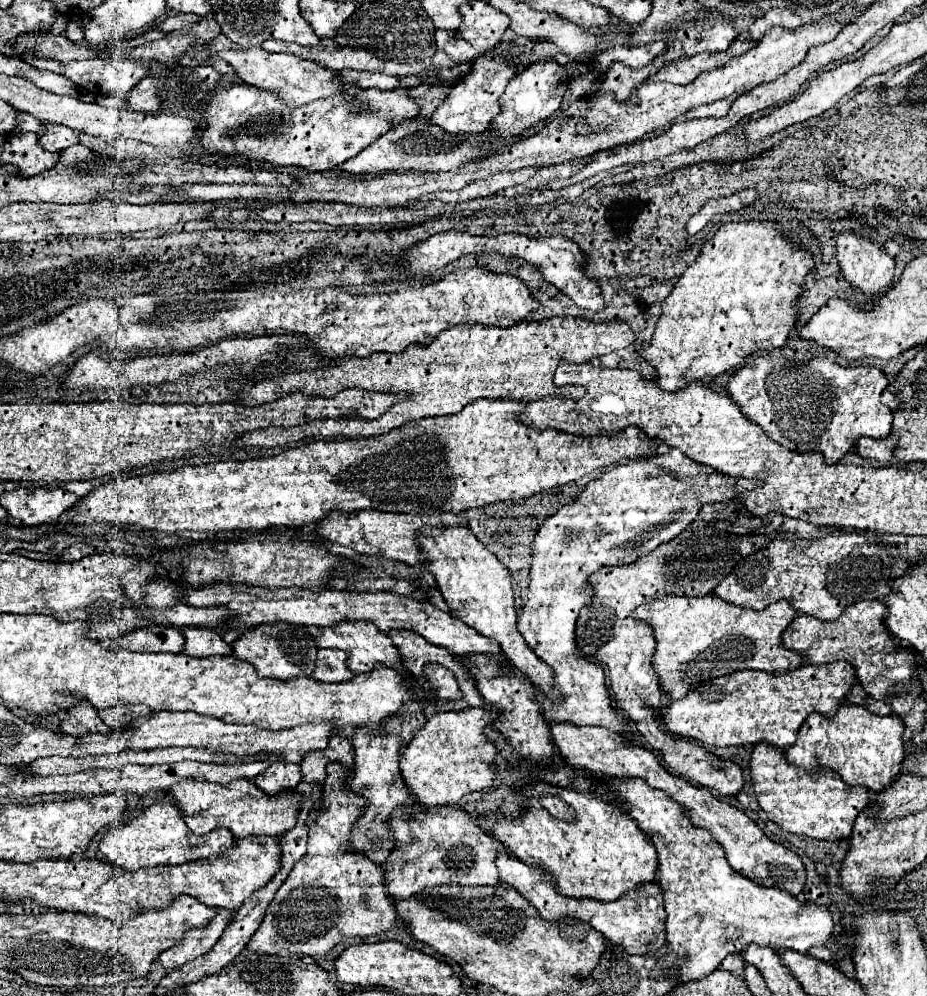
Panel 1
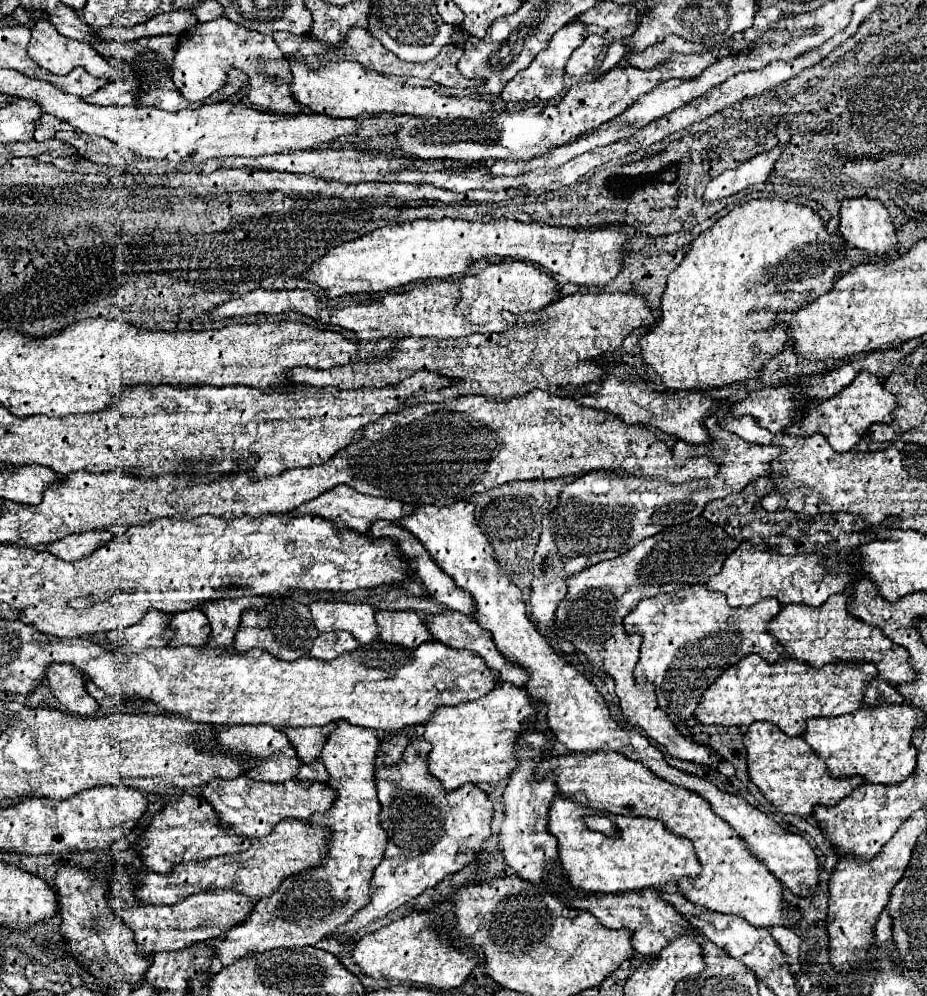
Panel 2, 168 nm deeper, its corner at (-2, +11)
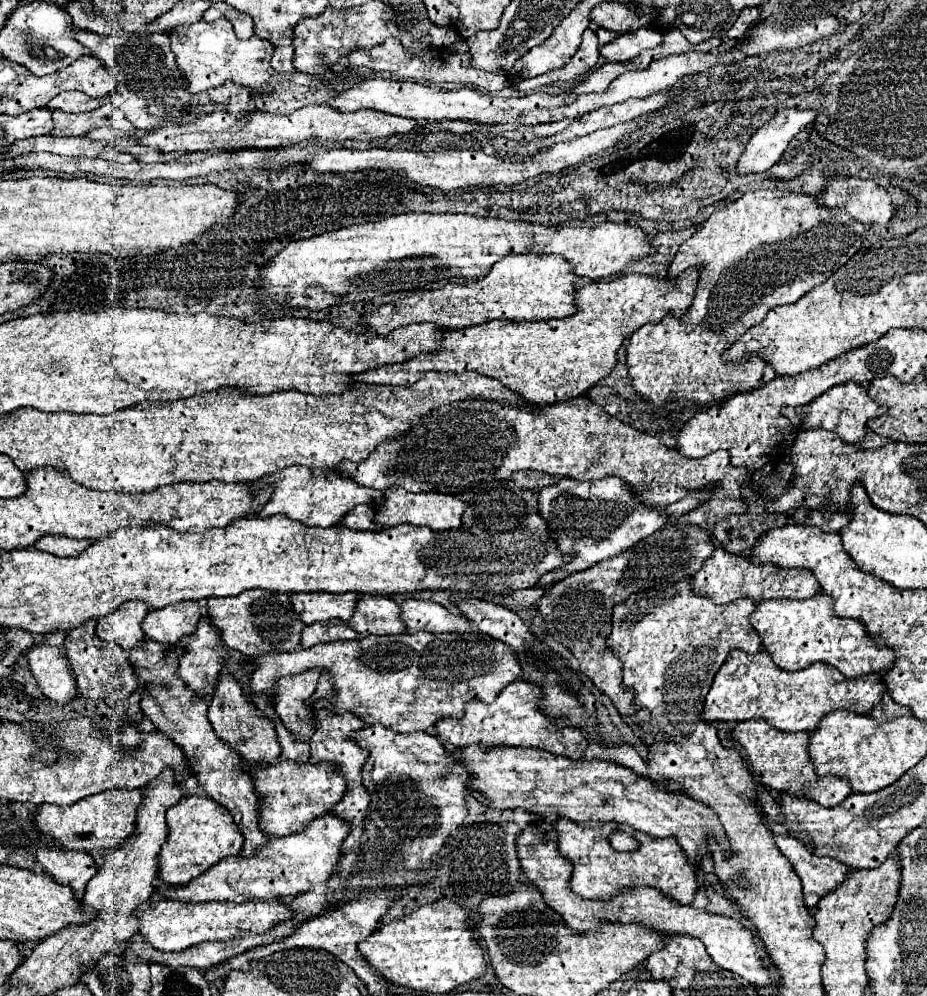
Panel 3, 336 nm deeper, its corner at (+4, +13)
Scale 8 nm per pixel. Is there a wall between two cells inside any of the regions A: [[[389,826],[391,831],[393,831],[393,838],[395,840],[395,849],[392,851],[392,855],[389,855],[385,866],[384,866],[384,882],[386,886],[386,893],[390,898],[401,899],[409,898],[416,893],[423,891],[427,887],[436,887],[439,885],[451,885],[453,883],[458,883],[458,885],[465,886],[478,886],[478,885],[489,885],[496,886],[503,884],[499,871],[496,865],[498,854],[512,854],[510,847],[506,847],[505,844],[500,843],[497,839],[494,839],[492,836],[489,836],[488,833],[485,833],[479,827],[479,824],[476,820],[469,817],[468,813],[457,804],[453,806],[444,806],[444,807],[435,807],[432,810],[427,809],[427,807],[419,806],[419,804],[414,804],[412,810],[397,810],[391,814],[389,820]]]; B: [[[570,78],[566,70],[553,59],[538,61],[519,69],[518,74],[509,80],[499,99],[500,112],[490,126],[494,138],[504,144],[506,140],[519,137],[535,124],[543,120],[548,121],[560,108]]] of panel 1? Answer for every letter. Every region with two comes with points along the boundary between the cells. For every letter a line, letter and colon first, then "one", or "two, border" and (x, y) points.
A: one
B: one

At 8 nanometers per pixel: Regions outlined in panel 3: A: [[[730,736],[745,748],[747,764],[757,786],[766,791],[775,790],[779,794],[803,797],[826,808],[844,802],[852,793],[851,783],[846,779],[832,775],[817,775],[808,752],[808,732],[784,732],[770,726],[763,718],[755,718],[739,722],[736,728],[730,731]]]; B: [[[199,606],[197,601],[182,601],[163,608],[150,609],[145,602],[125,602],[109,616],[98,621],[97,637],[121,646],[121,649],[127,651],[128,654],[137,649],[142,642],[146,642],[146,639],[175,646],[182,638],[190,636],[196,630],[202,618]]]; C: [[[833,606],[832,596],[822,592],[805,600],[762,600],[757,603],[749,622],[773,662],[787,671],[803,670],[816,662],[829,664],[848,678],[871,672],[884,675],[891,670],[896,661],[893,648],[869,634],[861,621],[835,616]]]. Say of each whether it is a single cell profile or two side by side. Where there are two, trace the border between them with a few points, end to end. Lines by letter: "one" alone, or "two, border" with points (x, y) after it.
A: one
B: two, border (150, 609), (141, 622), (146, 638)
C: one

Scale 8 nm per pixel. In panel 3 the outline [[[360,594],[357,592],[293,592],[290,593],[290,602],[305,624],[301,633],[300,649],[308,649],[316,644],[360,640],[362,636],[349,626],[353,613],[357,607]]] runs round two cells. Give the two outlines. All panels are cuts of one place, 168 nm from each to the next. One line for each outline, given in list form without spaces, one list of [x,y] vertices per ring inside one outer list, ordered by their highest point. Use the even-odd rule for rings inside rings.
[[[293,592],[290,602],[303,624],[310,626],[314,622],[332,619],[351,621],[359,597],[357,592]]]
[[[332,619],[314,622],[301,633],[300,649],[308,649],[316,644],[360,640],[362,636],[349,626],[348,622]]]

